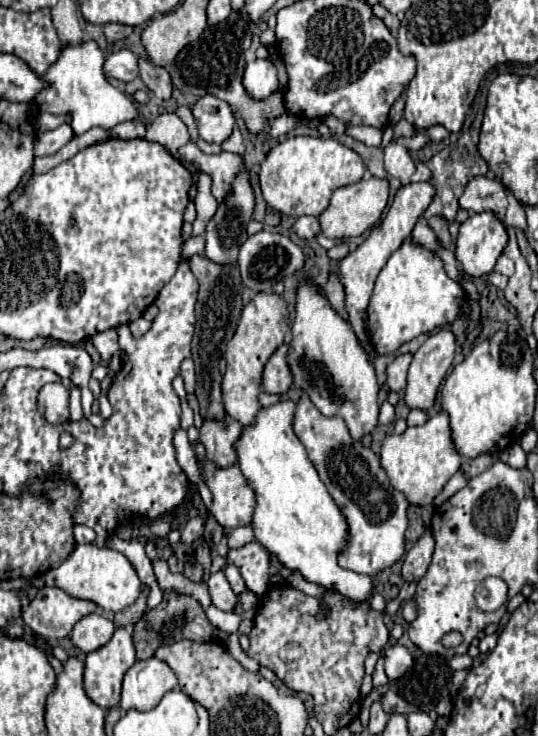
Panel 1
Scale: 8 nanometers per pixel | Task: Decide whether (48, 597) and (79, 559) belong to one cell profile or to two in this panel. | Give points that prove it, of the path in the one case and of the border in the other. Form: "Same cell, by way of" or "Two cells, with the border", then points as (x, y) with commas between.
Two cells, with the border (45, 585), (57, 586), (74, 598), (91, 600), (99, 606), (100, 611)

